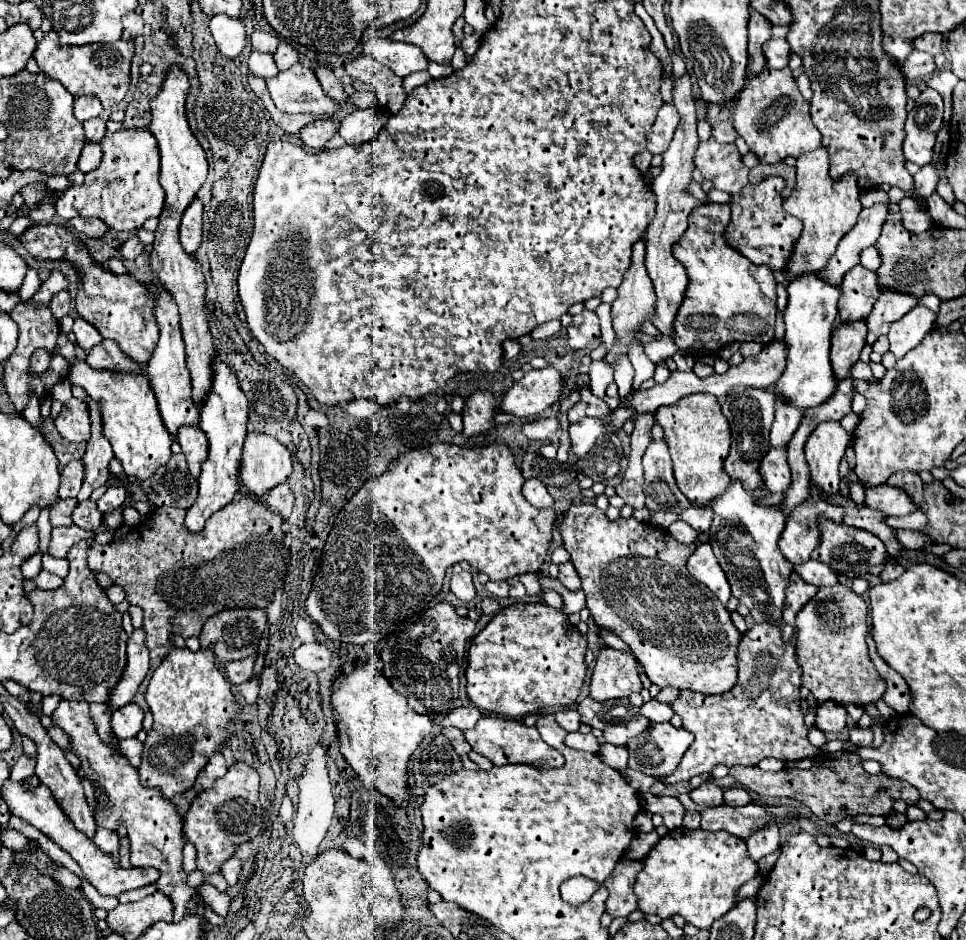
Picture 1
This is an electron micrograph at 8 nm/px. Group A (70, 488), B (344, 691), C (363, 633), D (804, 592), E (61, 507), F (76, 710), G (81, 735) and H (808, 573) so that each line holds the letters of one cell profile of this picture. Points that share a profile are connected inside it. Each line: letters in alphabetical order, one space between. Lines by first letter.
A
B
C
D
E
F G
H

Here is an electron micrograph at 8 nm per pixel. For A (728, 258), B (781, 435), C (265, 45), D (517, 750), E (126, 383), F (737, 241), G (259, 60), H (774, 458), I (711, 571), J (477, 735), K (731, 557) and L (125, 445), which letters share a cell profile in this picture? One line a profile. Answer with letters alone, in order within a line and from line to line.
A
B
C
D J
E L
F
G
H
I
K

